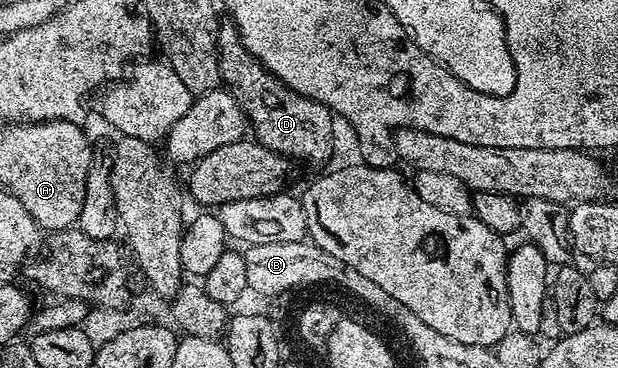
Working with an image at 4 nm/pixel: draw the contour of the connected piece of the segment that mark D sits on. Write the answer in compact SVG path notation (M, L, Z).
M223 23L219 27L219 76L222 84L237 99L249 122L250 132L259 144L277 151L292 162L304 161L307 165L319 165L332 160L333 114L330 109L287 88L287 84L273 75L245 47L234 24Z

